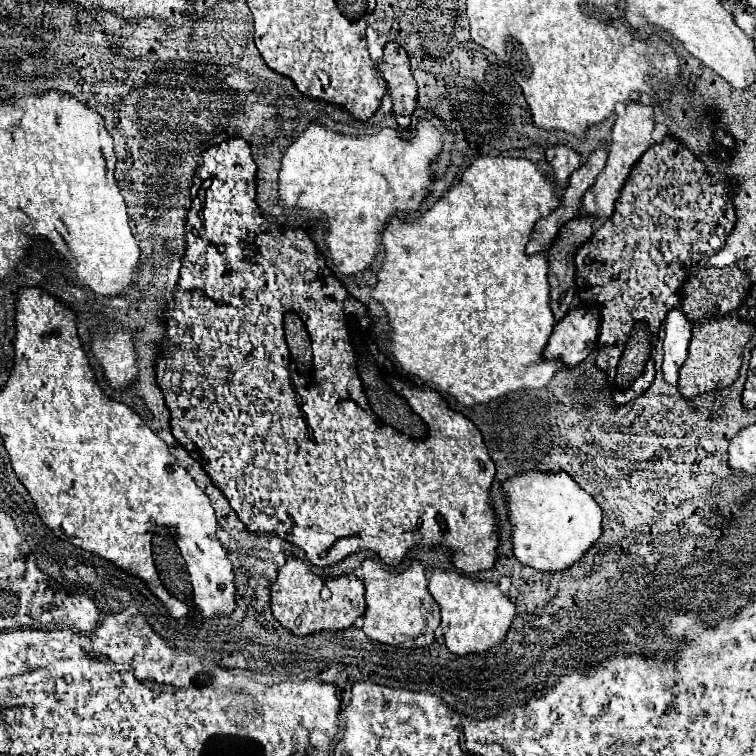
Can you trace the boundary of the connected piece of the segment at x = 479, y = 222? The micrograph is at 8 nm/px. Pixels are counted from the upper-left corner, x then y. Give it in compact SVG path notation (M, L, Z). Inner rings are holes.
M482 156L474 160L470 168L462 174L462 180L446 194L442 196L434 206L430 206L426 212L420 216L408 220L402 216L392 216L390 224L384 230L382 242L384 242L384 264L378 272L378 284L372 290L372 296L382 302L382 306L388 310L388 318L392 322L392 342L388 344L388 350L398 358L400 366L404 368L406 374L420 376L426 382L436 384L442 392L454 396L460 404L464 406L474 406L474 404L486 404L488 400L494 400L498 396L504 396L514 390L526 390L526 388L542 388L546 386L552 376L558 372L562 366L560 358L546 360L544 358L544 348L548 344L548 338L554 330L554 314L550 308L550 284L548 284L548 260L546 252L538 252L528 256L526 254L526 244L532 238L534 226L538 218L550 214L554 208L560 206L562 200L562 190L550 180L546 180L544 172L528 158L506 158L506 156Z

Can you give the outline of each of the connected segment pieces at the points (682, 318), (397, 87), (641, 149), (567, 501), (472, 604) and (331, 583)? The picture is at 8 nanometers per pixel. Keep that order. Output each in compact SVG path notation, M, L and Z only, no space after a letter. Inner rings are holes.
M676 308L668 312L664 320L664 328L666 328L666 338L664 338L662 372L668 384L676 384L678 370L688 356L688 344L692 338L692 322L680 308Z
M388 42L384 46L384 58L378 62L378 70L388 82L398 124L408 128L410 114L416 108L416 80L412 78L406 50L398 42Z
M632 102L626 104L626 112L624 116L620 116L612 128L612 142L610 142L610 150L608 150L608 160L604 170L600 172L600 176L596 178L596 182L592 184L592 188L588 188L588 192L582 198L582 206L580 208L581 216L586 214L594 214L596 218L610 218L614 212L614 202L618 200L618 194L632 170L632 166L642 158L642 154L654 144L652 140L652 130L654 130L654 106L650 104L642 104Z
M564 470L514 474L502 486L512 528L512 550L518 562L544 572L564 570L578 562L598 540L602 532L602 510Z
M434 568L428 578L428 588L442 612L442 634L450 652L454 654L480 654L504 640L514 618L514 604L490 580L474 580L456 570Z
M288 556L270 586L270 606L274 618L298 636L318 630L342 630L352 626L354 620L364 614L364 582L354 574L342 574L336 578L316 576L310 568L304 568L304 562ZM322 590L328 590L330 596L322 596Z

